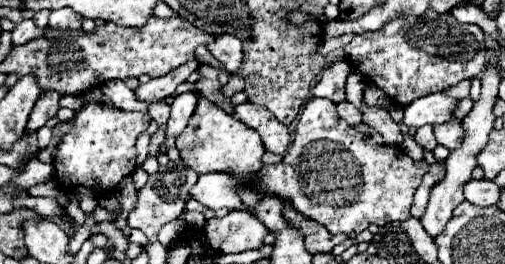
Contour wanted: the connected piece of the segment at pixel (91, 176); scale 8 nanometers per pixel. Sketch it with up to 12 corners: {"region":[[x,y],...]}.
{"region":[[89,102],[53,160],[63,188],[111,192],[147,112]]}

